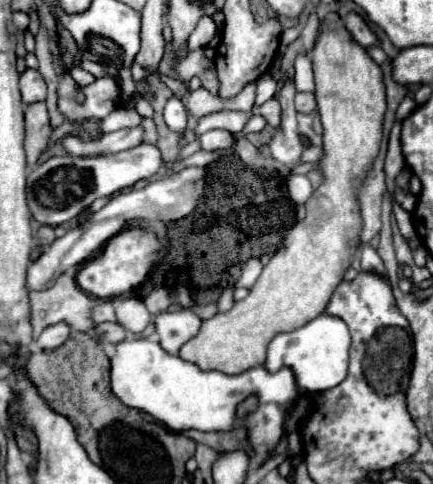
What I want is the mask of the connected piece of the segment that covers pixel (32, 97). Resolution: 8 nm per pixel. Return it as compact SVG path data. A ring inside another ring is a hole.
M25 69L21 73L21 95L23 95L23 103L35 103L35 101L43 101L47 95L47 85L41 77L41 73L37 69Z

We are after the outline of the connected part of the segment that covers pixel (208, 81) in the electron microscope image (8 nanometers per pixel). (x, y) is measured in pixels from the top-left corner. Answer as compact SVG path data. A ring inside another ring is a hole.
M197 49L193 53L187 53L183 59L179 59L179 61L173 63L173 69L177 71L177 75L185 83L189 83L189 79L193 75L197 75L201 79L201 83L203 83L205 89L209 89L213 95L219 93L219 85L221 83L219 83L217 71L211 69L211 63L203 57L203 49Z

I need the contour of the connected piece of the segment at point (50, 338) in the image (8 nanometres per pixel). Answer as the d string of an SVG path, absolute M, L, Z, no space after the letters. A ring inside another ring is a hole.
M57 323L53 327L47 327L41 337L37 339L37 345L45 351L53 351L57 347L61 347L71 335L71 327L67 323Z

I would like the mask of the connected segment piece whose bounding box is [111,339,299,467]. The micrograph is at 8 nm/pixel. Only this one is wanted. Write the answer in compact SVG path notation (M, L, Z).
M133 339L133 341L121 341L115 345L115 365L111 365L111 391L121 399L123 405L145 411L153 415L157 421L165 423L173 431L187 431L187 429L199 429L199 431L223 431L231 429L237 419L235 419L235 407L251 393L259 395L259 407L253 411L243 425L249 427L249 441L255 447L255 457L251 457L251 465L259 467L269 451L279 443L283 435L283 421L285 415L289 413L291 405L297 399L297 385L293 383L293 373L283 367L277 373L269 373L263 367L253 367L241 375L225 375L219 371L201 371L197 365L183 361L181 357L169 355L161 349L157 341L149 339Z

